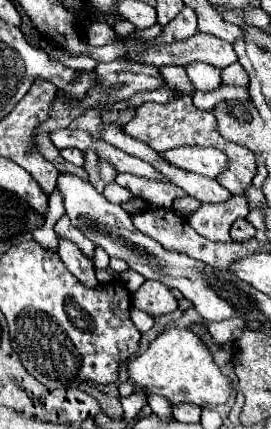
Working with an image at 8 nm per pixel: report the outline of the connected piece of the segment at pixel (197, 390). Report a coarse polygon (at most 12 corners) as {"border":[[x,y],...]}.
{"border":[[189,328],[129,360],[137,394],[213,408],[231,394]]}

